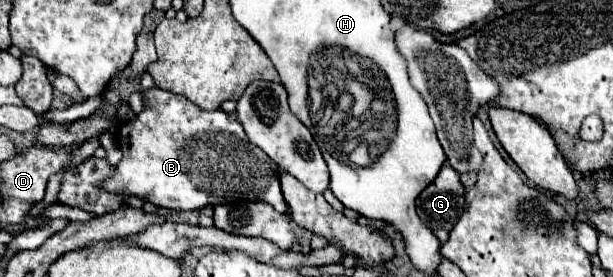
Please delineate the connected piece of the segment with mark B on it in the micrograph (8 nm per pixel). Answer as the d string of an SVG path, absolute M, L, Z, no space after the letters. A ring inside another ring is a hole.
M162 89L146 91L148 107L136 121L118 127L118 143L124 151L116 173L106 181L108 191L128 191L158 207L194 211L230 201L264 201L278 213L286 213L280 191L280 167L254 147L238 123L222 109L202 111L182 95Z

